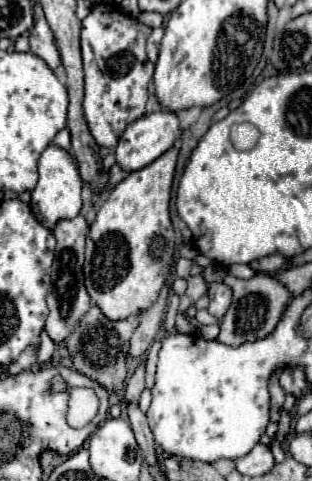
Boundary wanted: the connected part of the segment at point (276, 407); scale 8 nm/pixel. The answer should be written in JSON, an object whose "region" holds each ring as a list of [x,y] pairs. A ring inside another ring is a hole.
{"region":[[[272,372],[268,386],[270,386],[270,398],[272,398],[270,420],[272,420],[272,422],[278,422],[280,412],[282,412],[282,404],[284,404],[284,392],[282,392],[282,386],[278,384],[278,372]]]}

